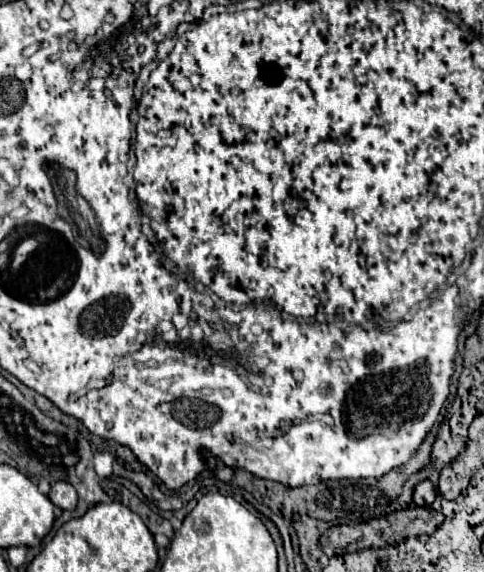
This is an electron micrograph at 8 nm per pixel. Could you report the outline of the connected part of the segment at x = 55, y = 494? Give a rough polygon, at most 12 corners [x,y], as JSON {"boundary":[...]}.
{"boundary":[[58,481],[48,493],[58,509],[76,507],[76,489]]}

